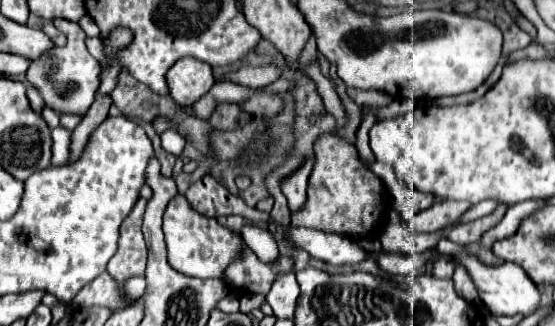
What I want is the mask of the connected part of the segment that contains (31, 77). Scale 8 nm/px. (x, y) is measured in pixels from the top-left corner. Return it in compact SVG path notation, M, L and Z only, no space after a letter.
M52 18L52 24L60 32L64 32L66 38L68 38L68 44L64 48L56 48L56 52L54 52L54 66L56 66L56 70L52 74L48 74L50 62L48 60L38 60L38 62L30 64L30 68L26 72L26 80L40 90L44 102L50 108L54 108L56 112L60 112L60 114L62 112L86 114L86 110L94 102L96 90L100 86L100 64L86 50L86 44L84 44L86 34L82 32L82 28L78 24L68 22L66 18Z

